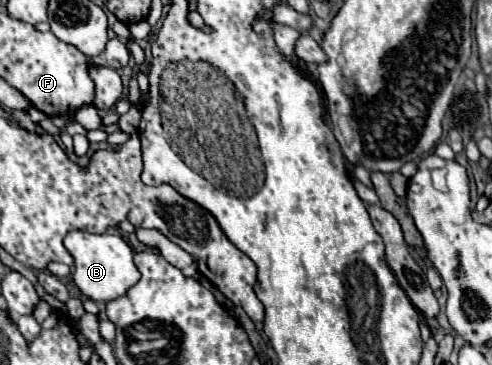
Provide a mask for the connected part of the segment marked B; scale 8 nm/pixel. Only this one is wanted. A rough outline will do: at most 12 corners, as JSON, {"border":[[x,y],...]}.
{"border":[[68,232],[74,284],[110,302],[140,280],[116,234]]}

